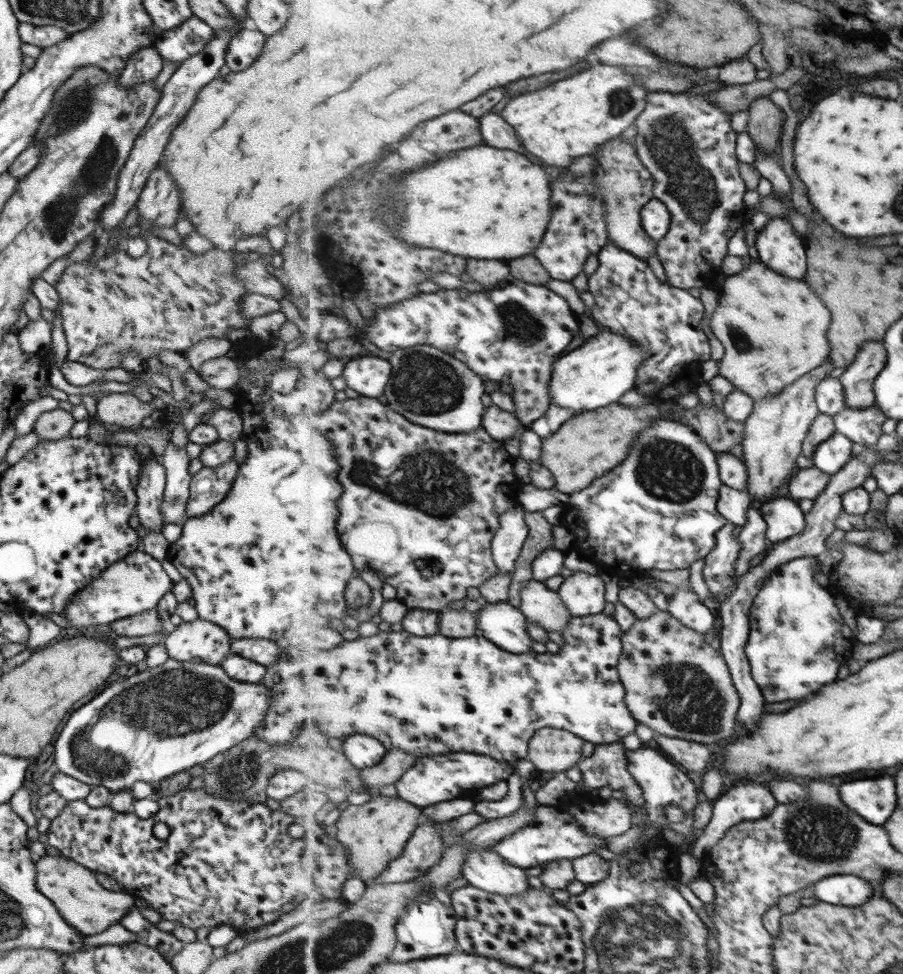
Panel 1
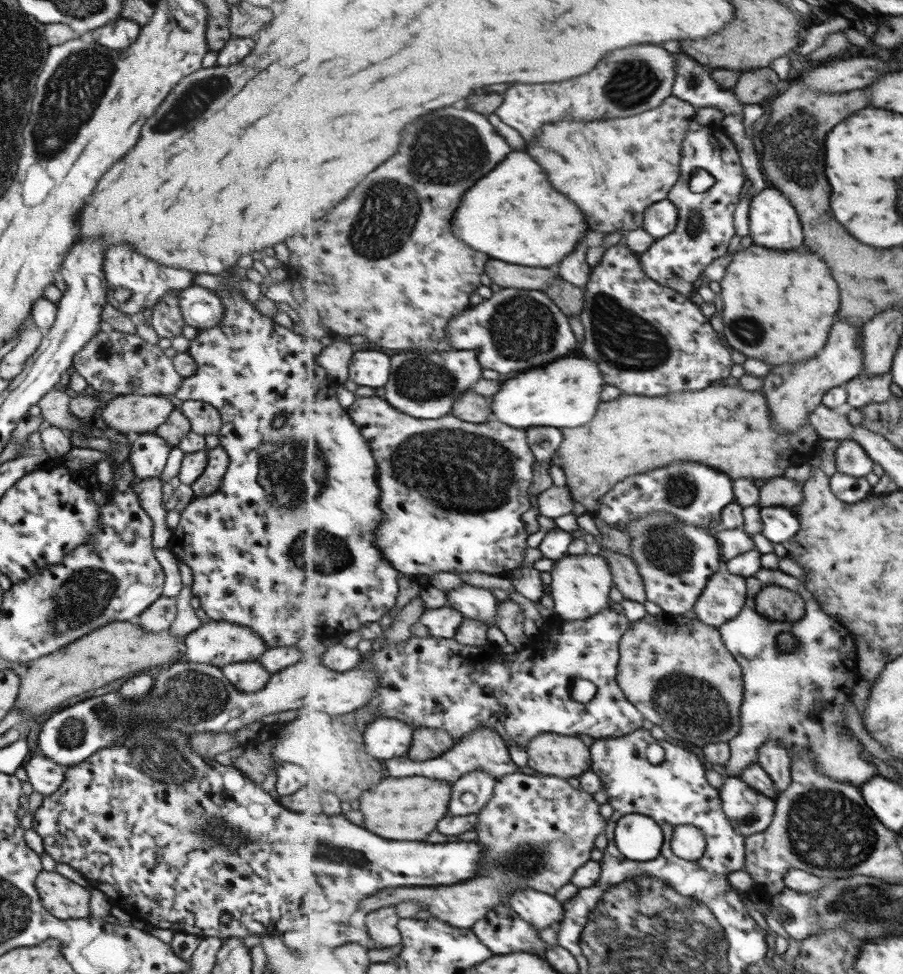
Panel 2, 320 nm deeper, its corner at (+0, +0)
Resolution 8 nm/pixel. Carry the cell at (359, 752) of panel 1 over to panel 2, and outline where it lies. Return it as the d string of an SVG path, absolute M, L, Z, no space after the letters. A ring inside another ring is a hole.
M379 717L364 731L366 749L383 762L405 756L411 750L414 731L410 724L398 718Z

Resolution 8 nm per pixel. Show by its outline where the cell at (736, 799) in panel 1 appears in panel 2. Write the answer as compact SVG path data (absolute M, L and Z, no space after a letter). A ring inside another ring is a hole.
M740 776L724 777L720 797L731 826L745 838L767 830L776 813L776 798L751 788Z

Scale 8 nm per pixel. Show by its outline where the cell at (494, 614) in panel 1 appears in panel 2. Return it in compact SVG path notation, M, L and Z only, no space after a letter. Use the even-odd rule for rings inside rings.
M465 584L447 591L446 595L448 606L460 610L466 619L485 621L489 626L498 626L496 616L501 601L493 596L492 590Z

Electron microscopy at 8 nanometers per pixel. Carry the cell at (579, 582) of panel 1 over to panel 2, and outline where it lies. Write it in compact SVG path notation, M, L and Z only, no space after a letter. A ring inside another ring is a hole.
M589 553L582 556L566 555L555 562L550 574L552 581L549 585L552 588L555 609L564 621L585 620L608 608L611 602L609 592L615 585L609 560L600 555L591 556Z

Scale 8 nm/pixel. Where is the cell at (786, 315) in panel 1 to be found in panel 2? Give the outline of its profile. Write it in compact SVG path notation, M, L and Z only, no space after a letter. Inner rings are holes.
M755 244L739 248L720 283L724 302L723 338L747 358L758 358L773 366L815 357L828 344L833 325L839 318L837 312L842 307L840 285L837 286L839 283L831 276L829 264L805 246L795 250L775 250Z

